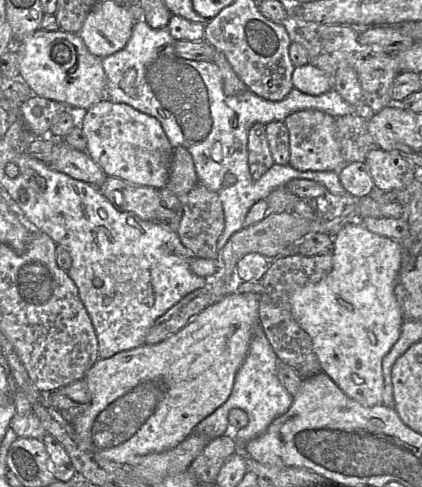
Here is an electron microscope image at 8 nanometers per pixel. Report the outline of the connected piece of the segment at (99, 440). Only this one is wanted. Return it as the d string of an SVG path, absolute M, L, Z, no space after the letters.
M232 293L212 303L193 317L185 327L157 344L142 344L110 358L98 359L84 379L91 391L88 407L68 410L81 447L118 464L179 445L204 418L226 402L235 376L249 349L254 328L259 322L260 297L256 293Z

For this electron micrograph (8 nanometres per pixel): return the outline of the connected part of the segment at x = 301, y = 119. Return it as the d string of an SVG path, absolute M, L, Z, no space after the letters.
M316 109L294 112L284 123L289 131L289 165L299 171L339 171L345 165L335 138L335 117Z

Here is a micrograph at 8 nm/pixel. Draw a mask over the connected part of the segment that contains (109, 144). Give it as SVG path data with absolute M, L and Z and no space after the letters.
M103 99L85 110L81 128L87 138L86 152L108 176L156 189L167 185L174 149L155 117Z

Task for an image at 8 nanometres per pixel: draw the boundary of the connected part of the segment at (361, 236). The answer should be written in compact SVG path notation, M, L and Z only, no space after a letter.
M360 220L343 226L333 237L333 267L318 283L295 290L290 297L291 312L311 337L321 371L351 399L363 406L382 404L384 378L382 360L399 339L405 321L395 295L401 267L402 248L395 240L369 231Z

